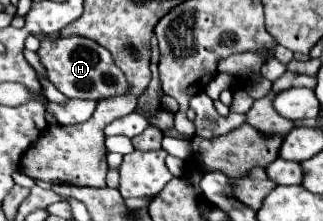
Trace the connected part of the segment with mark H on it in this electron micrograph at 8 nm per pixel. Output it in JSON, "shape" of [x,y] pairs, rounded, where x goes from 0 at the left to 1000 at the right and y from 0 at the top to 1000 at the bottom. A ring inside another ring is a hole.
{"shape":[[[139,167],[127,186],[127,213],[115,231],[115,249],[127,258],[127,285],[146,312],[146,348],[152,367],[207,439],[232,448],[294,448],[313,457],[319,439],[350,439],[387,412],[393,376],[387,376],[387,339],[381,321],[350,285],[350,258],[331,222],[319,222],[307,195],[282,186],[282,176],[257,176],[257,167],[176,167],[176,176],[152,176]]]}

